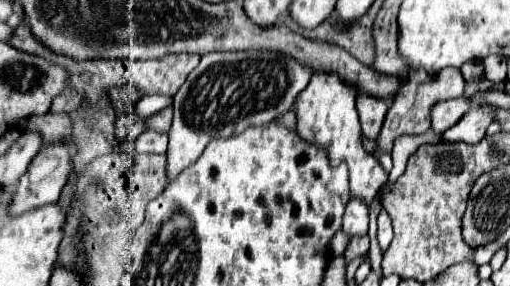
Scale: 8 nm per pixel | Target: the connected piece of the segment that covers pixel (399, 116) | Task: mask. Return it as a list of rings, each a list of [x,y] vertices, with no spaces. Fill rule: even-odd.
[[[410,69],[408,77],[404,81],[404,85],[398,89],[392,107],[388,109],[382,133],[378,137],[378,151],[380,153],[388,153],[392,151],[392,143],[396,137],[400,135],[418,135],[418,133],[426,133],[430,129],[430,109],[438,103],[438,101],[446,101],[452,97],[460,97],[464,93],[464,77],[460,75],[458,69],[442,69],[438,71],[438,75],[430,75],[424,69]]]

